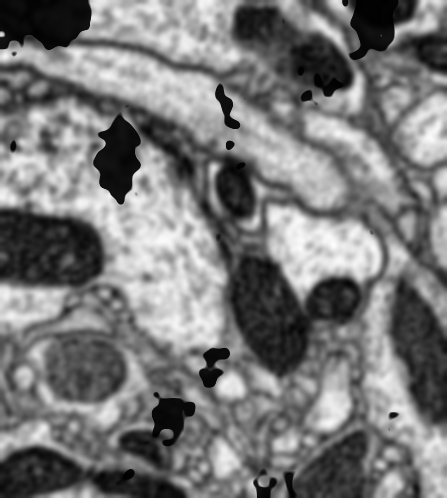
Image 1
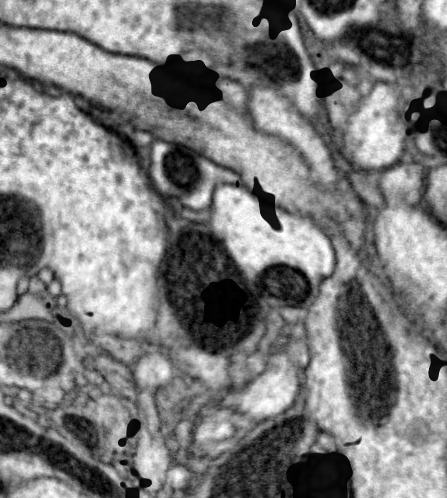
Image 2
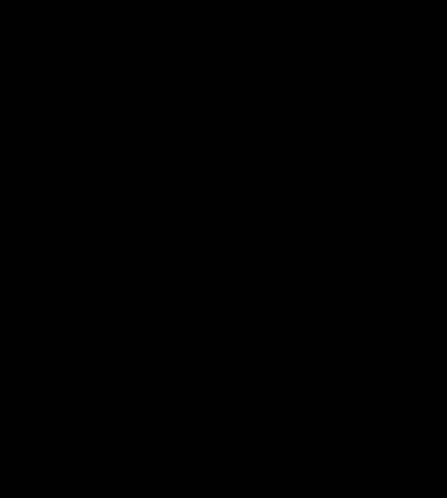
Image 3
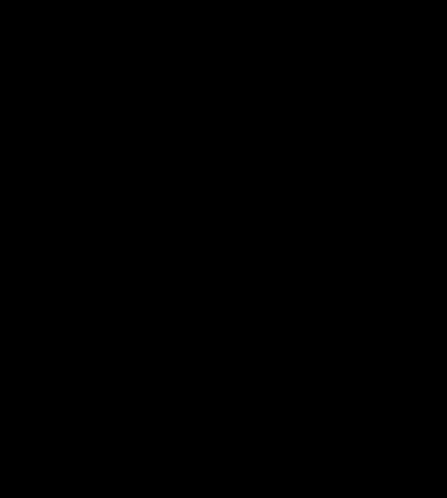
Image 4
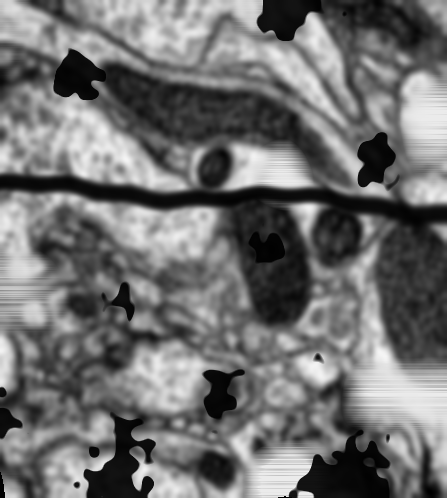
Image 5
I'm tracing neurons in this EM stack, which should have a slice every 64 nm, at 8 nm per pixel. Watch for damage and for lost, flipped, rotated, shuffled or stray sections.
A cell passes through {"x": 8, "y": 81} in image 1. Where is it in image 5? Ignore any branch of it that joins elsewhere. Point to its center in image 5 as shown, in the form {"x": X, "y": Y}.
{"x": 2, "y": 58}

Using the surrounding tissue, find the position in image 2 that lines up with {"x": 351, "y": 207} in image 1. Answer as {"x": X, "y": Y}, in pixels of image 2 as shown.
{"x": 298, "y": 203}

